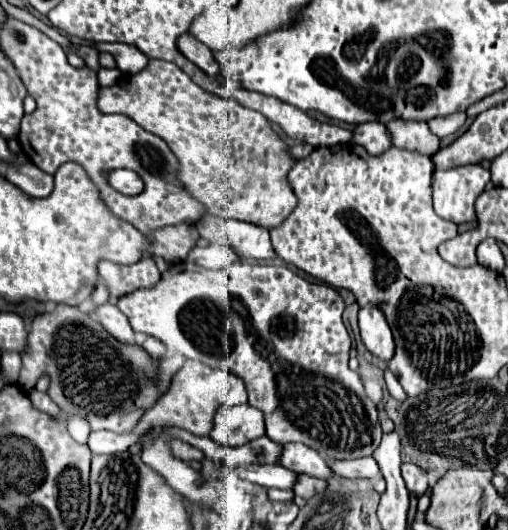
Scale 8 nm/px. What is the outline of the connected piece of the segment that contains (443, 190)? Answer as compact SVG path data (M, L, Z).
M461 165L453 169L435 169L433 205L435 211L453 223L475 221L475 199L489 181L489 171L481 165Z

